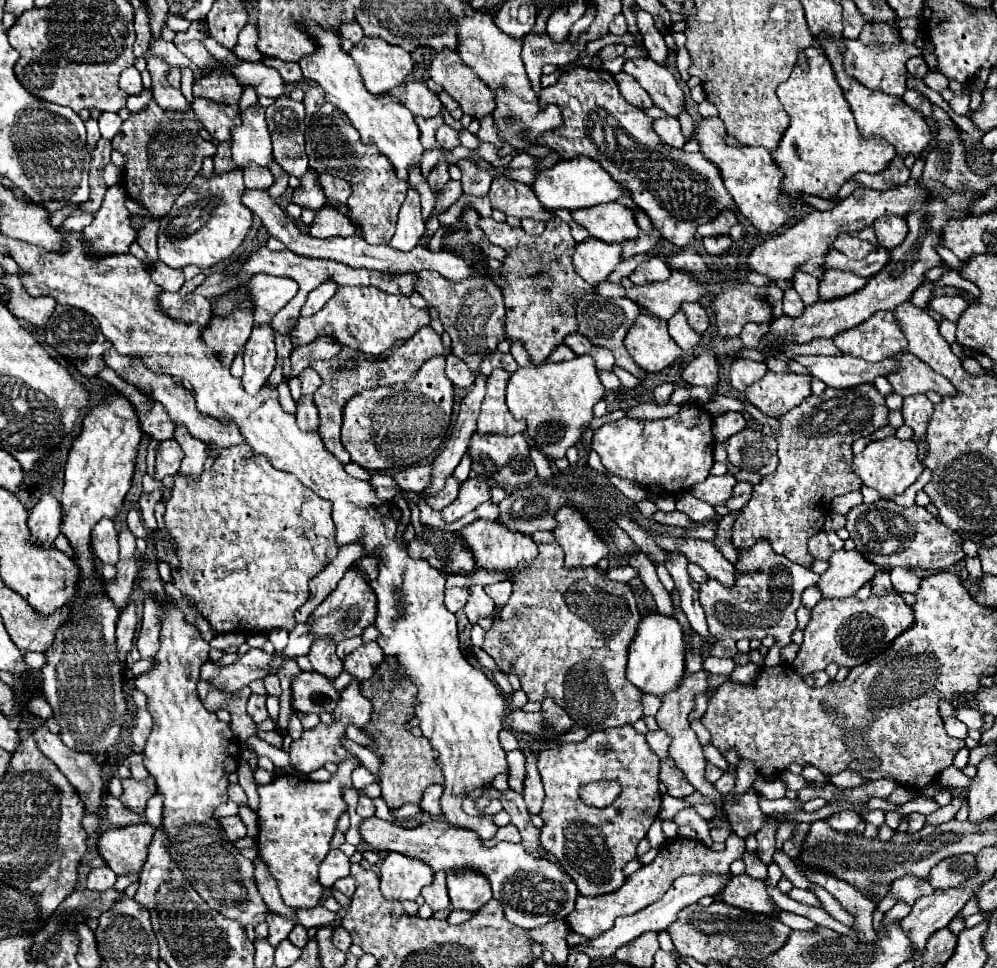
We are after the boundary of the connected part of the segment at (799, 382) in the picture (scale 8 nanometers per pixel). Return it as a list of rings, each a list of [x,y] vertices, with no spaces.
[[[772,373],[744,391],[748,403],[758,407],[768,417],[782,417],[810,395],[810,375]]]

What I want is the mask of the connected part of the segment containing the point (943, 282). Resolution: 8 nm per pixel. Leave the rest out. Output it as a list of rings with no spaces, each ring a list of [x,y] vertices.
[[[950,270],[944,273],[936,283],[936,288],[945,286],[956,287],[969,291],[975,298],[978,298],[981,295],[980,289],[974,283],[963,279],[955,270]]]

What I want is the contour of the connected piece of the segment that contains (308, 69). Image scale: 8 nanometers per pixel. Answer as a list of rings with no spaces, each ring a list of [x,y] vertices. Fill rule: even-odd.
[[[308,21],[306,31],[316,39],[318,51],[302,57],[302,61],[300,61],[304,79],[316,81],[326,91],[326,99],[332,105],[336,105],[340,111],[346,113],[352,127],[360,133],[362,143],[376,145],[378,151],[384,157],[388,157],[388,161],[394,165],[396,177],[402,181],[408,181],[410,165],[420,163],[422,155],[424,155],[424,147],[418,139],[418,125],[414,121],[414,115],[398,99],[394,99],[390,95],[374,97],[364,89],[362,77],[358,73],[354,61],[350,59],[348,53],[344,53],[340,49],[340,39],[334,33],[320,29],[314,21]]]

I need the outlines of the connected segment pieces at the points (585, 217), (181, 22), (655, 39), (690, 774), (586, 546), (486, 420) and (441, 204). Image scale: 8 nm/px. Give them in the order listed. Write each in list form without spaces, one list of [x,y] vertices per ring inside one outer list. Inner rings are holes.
[[[616,201],[610,205],[596,205],[594,209],[578,209],[572,217],[576,223],[584,225],[592,237],[606,243],[632,241],[640,233],[634,211]]]
[[[172,13],[166,15],[166,27],[172,31],[188,31],[190,25],[192,25],[192,21],[186,21],[184,17],[174,17]]]
[[[634,5],[634,13],[636,13],[636,21],[638,21],[638,29],[640,29],[640,37],[644,41],[644,47],[650,51],[650,59],[666,65],[668,47],[666,47],[662,35],[658,33],[658,29],[654,27],[652,15],[644,9],[640,9],[638,5]]]
[[[702,669],[700,673],[696,673],[696,675],[688,675],[688,673],[686,673],[686,679],[682,681],[680,689],[676,689],[676,691],[664,695],[662,707],[660,707],[658,713],[656,713],[656,721],[658,721],[658,727],[664,729],[664,731],[672,737],[672,743],[670,743],[668,753],[670,753],[670,757],[674,759],[676,767],[684,773],[684,777],[686,777],[688,783],[694,787],[694,791],[702,793],[702,795],[716,807],[716,815],[710,819],[710,823],[712,823],[714,827],[730,827],[730,823],[726,821],[724,809],[722,809],[722,795],[714,789],[714,785],[712,785],[712,783],[706,779],[706,775],[704,775],[706,757],[704,757],[704,753],[702,753],[702,745],[700,745],[696,733],[690,729],[690,723],[688,723],[688,713],[694,709],[694,695],[708,689],[706,677],[708,677],[708,673],[706,673],[704,669]]]
[[[562,507],[556,515],[556,529],[552,531],[556,543],[564,551],[564,567],[594,567],[608,555],[608,547],[596,537],[594,529],[574,507]]]
[[[494,369],[488,377],[488,389],[482,403],[482,411],[478,417],[478,433],[482,435],[516,435],[526,431],[526,421],[514,421],[506,407],[506,383],[510,379],[510,373],[502,369]]]
[[[450,180],[444,187],[444,189],[437,193],[436,205],[430,217],[432,215],[442,214],[450,205],[458,200],[462,194],[462,186],[460,181]]]

